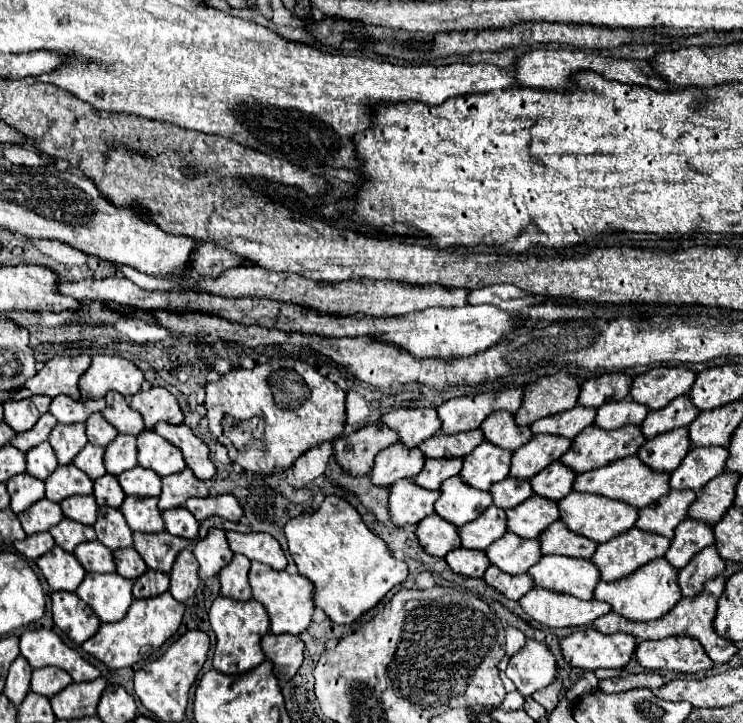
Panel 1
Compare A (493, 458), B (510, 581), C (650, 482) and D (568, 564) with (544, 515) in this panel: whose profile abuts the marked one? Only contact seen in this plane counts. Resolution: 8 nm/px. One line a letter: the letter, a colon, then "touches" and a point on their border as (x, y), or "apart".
A: apart
B: apart
C: apart
D: apart

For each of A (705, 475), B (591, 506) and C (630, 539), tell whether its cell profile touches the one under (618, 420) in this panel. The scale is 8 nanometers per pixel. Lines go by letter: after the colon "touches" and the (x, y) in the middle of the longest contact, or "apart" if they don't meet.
A: apart
B: apart
C: apart

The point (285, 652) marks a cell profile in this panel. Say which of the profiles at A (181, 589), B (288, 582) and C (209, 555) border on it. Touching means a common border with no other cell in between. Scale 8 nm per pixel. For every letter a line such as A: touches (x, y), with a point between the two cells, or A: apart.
A: apart
B: touches (284, 633)
C: apart

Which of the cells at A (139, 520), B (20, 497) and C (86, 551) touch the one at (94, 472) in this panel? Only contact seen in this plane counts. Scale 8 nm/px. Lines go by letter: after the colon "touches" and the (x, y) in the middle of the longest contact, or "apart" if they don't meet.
A: apart
B: apart
C: apart

